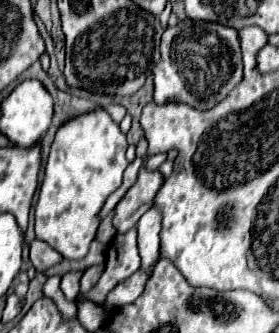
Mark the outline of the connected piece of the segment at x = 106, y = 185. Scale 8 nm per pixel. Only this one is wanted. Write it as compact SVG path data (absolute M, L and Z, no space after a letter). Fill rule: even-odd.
M105 108L73 116L59 126L35 204L35 232L39 240L45 240L67 260L81 260L87 256L99 226L97 214L105 198L121 186L123 172L129 164L125 150L125 134Z

